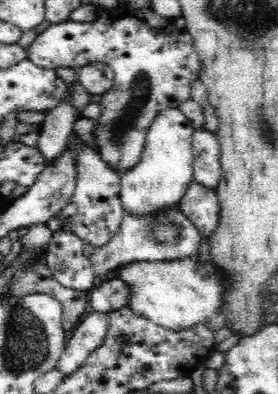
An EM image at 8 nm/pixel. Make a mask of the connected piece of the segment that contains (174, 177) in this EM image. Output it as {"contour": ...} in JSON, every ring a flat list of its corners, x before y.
{"contour":[[179,107,162,109,152,121,145,139,145,148,140,156,140,161,132,169,124,172,120,180,120,202,124,212,132,216,146,216,147,214,156,217,160,211,165,212,171,206,179,206,186,189,193,181,193,145,192,138,194,128,189,124,187,117,180,111]]}

